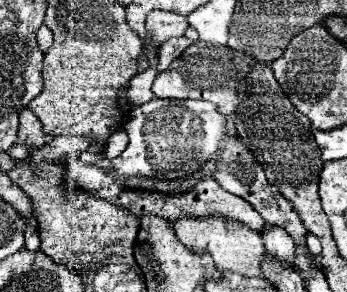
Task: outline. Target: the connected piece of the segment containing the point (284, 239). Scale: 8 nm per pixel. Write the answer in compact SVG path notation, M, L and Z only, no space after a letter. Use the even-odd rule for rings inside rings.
M270 224L264 226L262 240L264 240L264 248L268 256L292 262L294 260L294 240L288 236L288 232L284 232L284 228L274 228Z

